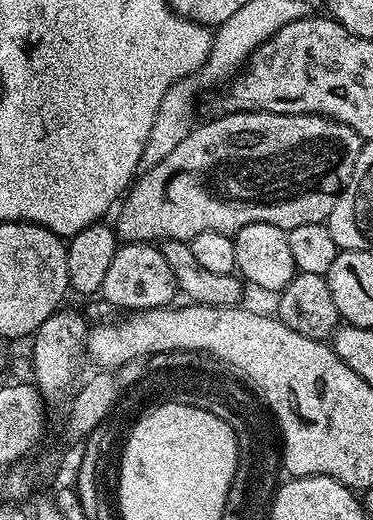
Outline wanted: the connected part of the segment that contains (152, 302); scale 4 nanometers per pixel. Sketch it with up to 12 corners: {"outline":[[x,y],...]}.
{"outline":[[121,244],[100,293],[111,308],[167,308],[177,285],[161,248]]}

